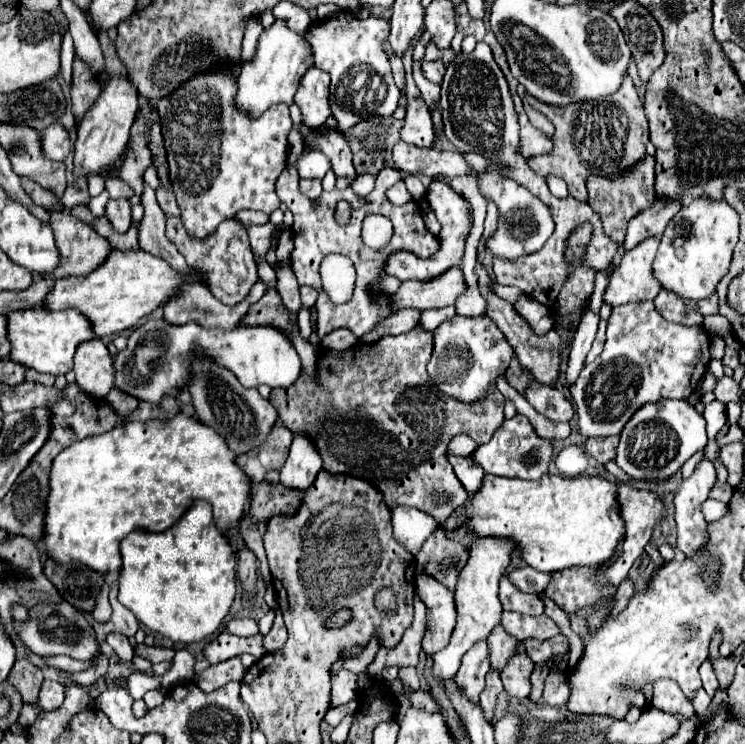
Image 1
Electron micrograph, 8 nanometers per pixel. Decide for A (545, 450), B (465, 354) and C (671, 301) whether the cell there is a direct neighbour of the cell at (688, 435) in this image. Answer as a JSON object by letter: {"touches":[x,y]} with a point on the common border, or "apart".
{"A":"apart","B":"apart","C":"apart"}

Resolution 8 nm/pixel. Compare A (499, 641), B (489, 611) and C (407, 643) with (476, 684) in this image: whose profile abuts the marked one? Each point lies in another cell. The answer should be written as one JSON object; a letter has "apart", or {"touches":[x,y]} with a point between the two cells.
{"A":{"touches":[489,653]},"B":{"touches":[465,654]},"C":"apart"}

